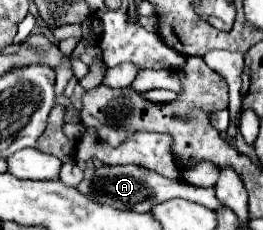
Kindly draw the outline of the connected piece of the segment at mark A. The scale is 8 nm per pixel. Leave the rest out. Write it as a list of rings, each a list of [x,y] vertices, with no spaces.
[[[138,165],[88,167],[88,169],[84,169],[84,177],[76,185],[76,189],[100,205],[110,205],[120,211],[136,211],[136,213],[146,213],[154,203],[160,203],[160,201],[172,199],[172,197],[182,197],[182,199],[200,203],[208,209],[218,209],[222,205],[214,195],[214,187],[194,187],[194,185],[186,183],[184,179],[172,181],[172,179],[158,175],[156,171],[150,171],[150,169],[144,169]]]

